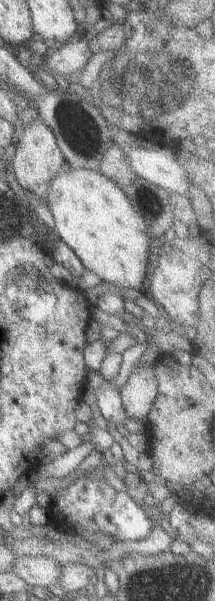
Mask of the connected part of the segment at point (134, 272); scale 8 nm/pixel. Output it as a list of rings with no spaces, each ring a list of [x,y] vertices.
[[[66,165],[48,181],[44,203],[52,216],[52,231],[57,240],[62,241],[78,257],[84,270],[94,273],[102,282],[126,288],[132,294],[141,292],[146,274],[153,263],[154,243],[150,241],[152,237],[148,235],[148,225],[120,188],[98,171],[74,169]]]

